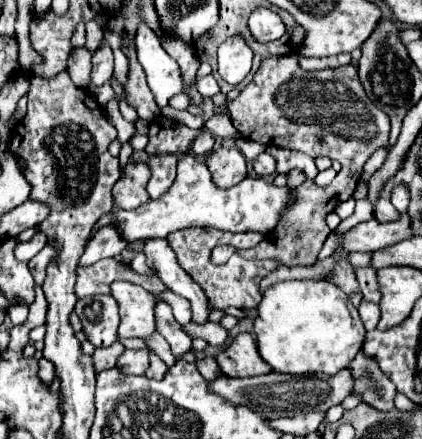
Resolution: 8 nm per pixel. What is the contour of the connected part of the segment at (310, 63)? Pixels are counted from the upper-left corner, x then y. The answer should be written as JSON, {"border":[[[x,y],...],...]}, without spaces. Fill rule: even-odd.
{"border":[[[339,54],[333,58],[305,58],[299,56],[299,64],[303,70],[321,70],[321,68],[337,68],[341,64],[349,64],[349,54]]]}

